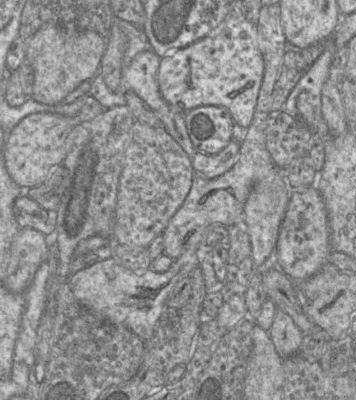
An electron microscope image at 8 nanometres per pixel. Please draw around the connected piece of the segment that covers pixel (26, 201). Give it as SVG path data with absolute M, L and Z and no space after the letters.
M26 193L15 200L13 211L20 228L31 228L45 236L49 236L55 231L56 212L47 212Z

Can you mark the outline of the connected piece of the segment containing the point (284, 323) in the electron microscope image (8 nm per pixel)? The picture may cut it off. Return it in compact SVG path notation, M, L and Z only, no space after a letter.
M278 308L269 330L269 336L276 352L282 359L299 353L303 341L303 333L292 318Z

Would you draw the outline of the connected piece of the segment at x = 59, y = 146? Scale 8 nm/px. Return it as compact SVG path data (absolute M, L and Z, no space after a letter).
M35 113L21 120L6 136L2 151L10 178L23 190L44 183L53 169L63 164L68 135L78 123L78 115L71 118L54 113Z

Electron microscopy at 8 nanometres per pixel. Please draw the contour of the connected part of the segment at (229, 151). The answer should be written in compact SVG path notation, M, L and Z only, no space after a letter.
M231 140L229 144L217 154L205 154L196 151L192 158L192 165L195 172L206 179L217 178L235 164L239 155L241 144Z

